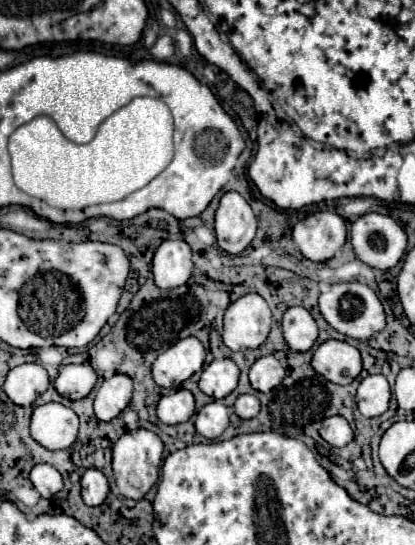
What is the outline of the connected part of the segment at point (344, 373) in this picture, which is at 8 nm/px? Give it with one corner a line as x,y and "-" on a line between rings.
329,339
315,349
311,365
331,383
349,385
361,373
361,355
353,345

